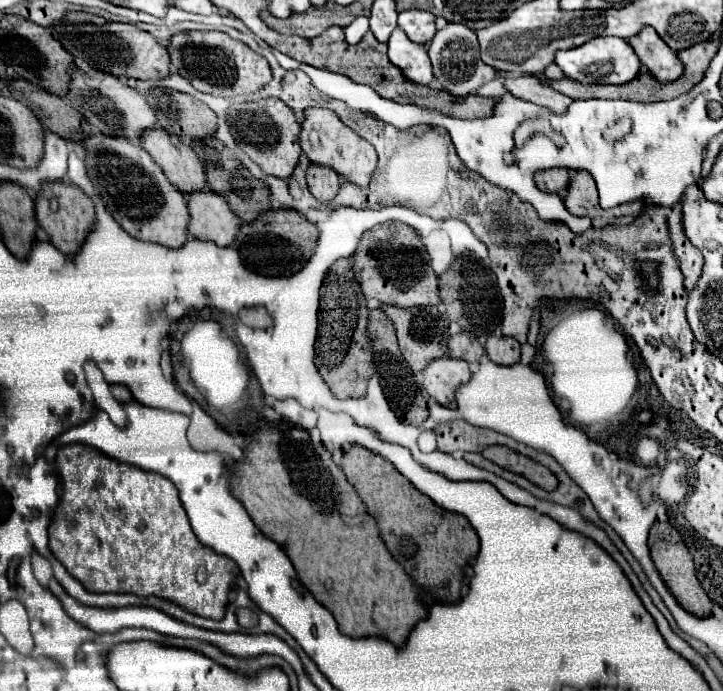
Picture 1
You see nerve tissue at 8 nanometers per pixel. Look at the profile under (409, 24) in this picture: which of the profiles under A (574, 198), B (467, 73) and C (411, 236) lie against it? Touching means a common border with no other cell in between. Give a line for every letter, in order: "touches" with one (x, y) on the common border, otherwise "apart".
A: apart
B: touches (432, 37)
C: apart

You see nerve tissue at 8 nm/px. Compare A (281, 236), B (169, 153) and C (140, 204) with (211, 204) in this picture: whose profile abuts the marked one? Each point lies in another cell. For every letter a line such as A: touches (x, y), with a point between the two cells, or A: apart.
A: touches (236, 234)
B: touches (195, 191)
C: touches (188, 213)

